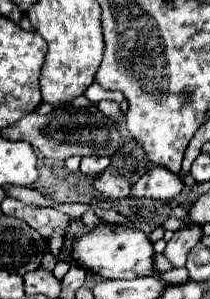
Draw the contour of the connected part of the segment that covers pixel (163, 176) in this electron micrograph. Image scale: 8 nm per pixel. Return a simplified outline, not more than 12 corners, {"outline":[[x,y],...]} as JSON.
{"outline":[[152,167],[132,185],[136,199],[168,201],[182,181],[164,167]]}

